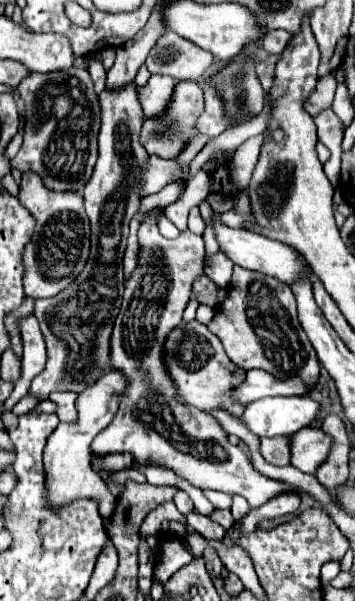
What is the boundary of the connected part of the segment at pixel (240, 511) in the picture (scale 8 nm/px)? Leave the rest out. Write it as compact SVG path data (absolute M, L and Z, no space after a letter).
M233 495L233 505L231 505L231 515L235 517L235 519L239 519L239 517L243 517L247 511L249 511L251 507L249 507L249 503L243 499L243 497L239 497L239 495Z

